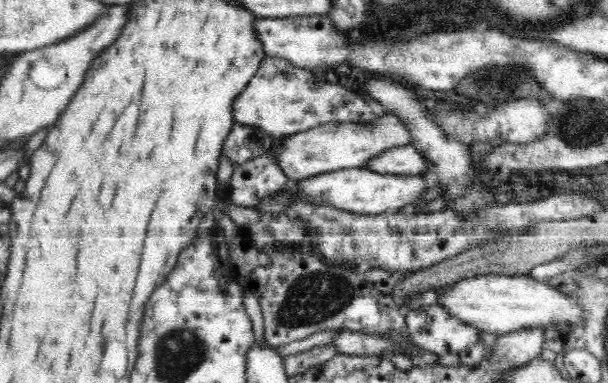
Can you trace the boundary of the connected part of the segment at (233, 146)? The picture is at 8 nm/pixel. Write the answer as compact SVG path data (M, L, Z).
M234 125L222 147L222 155L235 164L244 165L267 153L275 137L253 126Z

